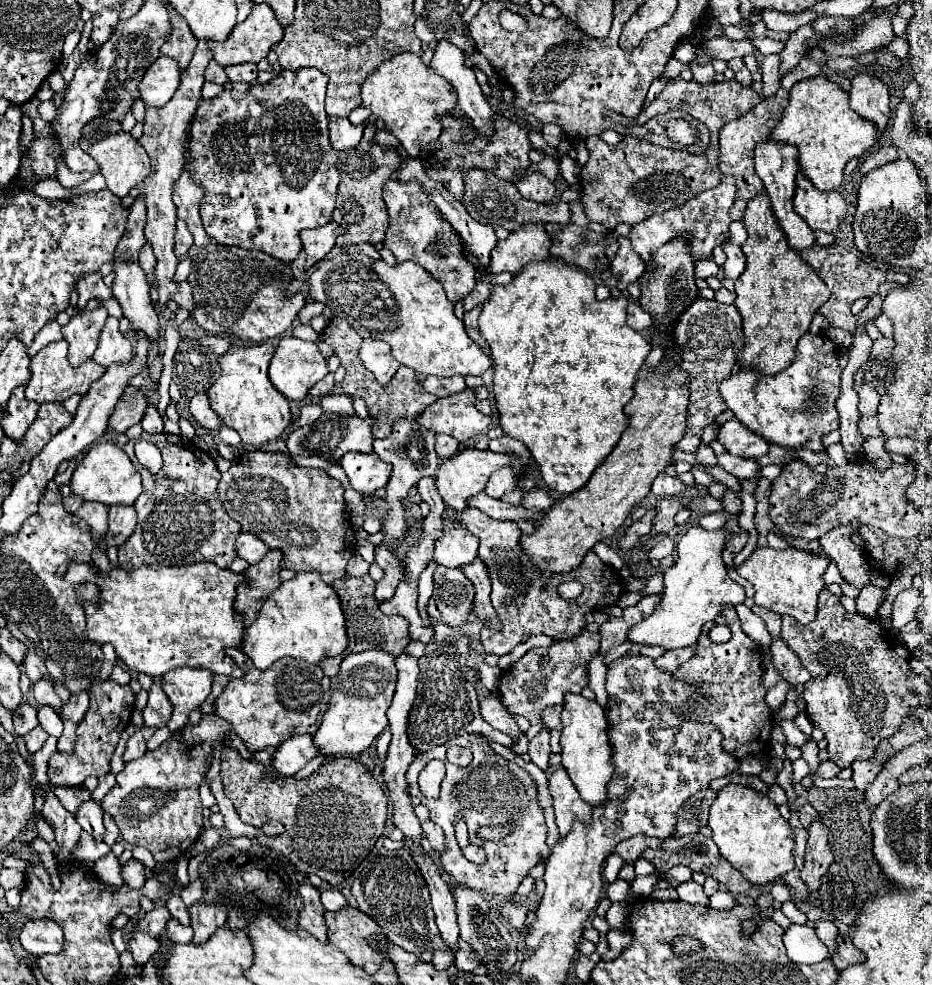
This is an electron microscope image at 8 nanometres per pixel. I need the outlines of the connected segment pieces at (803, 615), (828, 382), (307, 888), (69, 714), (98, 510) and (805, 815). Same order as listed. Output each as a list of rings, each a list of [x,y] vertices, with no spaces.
[[[755,547],[749,559],[745,559],[737,573],[753,583],[755,587],[755,603],[775,611],[777,615],[791,615],[799,623],[807,625],[815,619],[817,611],[817,595],[825,587],[821,575],[829,567],[829,557],[823,553],[809,553],[803,549],[787,547],[783,551],[775,551],[771,547]]]
[[[807,333],[799,339],[795,359],[785,371],[763,375],[751,367],[739,367],[721,381],[719,393],[735,417],[769,443],[821,451],[825,449],[821,437],[839,429],[835,401],[841,393],[841,371],[839,345],[823,335]]]
[[[301,883],[299,895],[303,897],[303,911],[299,913],[299,925],[309,931],[317,941],[329,943],[327,939],[327,925],[325,925],[325,909],[319,901],[319,889],[315,889],[311,883]]]
[[[83,693],[83,695],[73,695],[73,697],[61,707],[61,717],[63,717],[63,719],[69,719],[69,721],[73,721],[73,723],[79,723],[79,721],[85,717],[87,709],[89,709],[89,697],[87,697],[87,693]]]
[[[85,501],[79,511],[75,513],[79,515],[93,531],[95,535],[95,541],[107,533],[107,507],[103,503],[97,503],[97,501]]]
[[[807,803],[807,805],[803,805],[801,809],[799,809],[799,821],[801,821],[801,825],[807,829],[809,827],[809,823],[813,821],[813,819],[817,819],[817,811],[815,811],[815,807],[811,805],[811,803]]]

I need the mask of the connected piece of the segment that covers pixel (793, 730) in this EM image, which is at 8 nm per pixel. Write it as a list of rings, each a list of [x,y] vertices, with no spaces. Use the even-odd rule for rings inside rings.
[[[783,719],[779,725],[781,725],[781,729],[783,729],[783,733],[785,733],[785,737],[787,737],[787,741],[789,741],[791,745],[803,747],[803,745],[807,745],[807,743],[809,743],[809,737],[807,737],[805,733],[801,733],[793,721]]]

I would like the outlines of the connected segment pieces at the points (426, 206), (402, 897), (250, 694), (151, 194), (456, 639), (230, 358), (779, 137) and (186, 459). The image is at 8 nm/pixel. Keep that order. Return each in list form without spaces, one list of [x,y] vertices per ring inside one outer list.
[[[391,179],[383,187],[383,201],[389,213],[389,227],[383,245],[397,257],[399,263],[413,261],[427,269],[437,281],[441,281],[449,301],[461,301],[475,287],[477,269],[463,259],[463,239],[431,203],[429,195],[419,183],[399,183]]]
[[[375,847],[353,871],[351,895],[357,899],[357,907],[371,915],[391,939],[391,943],[415,953],[419,959],[433,963],[439,969],[454,964],[454,957],[447,948],[439,929],[435,925],[435,913],[431,907],[427,883],[411,855],[405,847],[399,851],[387,851],[385,847]]]
[[[227,649],[227,653],[245,671],[245,675],[229,681],[223,693],[215,699],[215,711],[221,719],[231,723],[233,731],[247,743],[251,751],[279,747],[291,735],[315,733],[319,729],[331,697],[329,677],[325,677],[319,665],[285,657],[261,671],[253,667],[243,649]]]
[[[199,41],[195,55],[189,63],[189,69],[185,75],[181,75],[181,85],[175,91],[173,99],[169,103],[165,103],[163,107],[147,107],[145,111],[145,131],[139,139],[139,143],[143,145],[143,149],[147,151],[151,163],[153,163],[153,171],[143,179],[143,187],[145,187],[145,201],[147,201],[147,225],[145,225],[145,237],[147,241],[153,245],[153,253],[157,257],[157,265],[153,271],[153,281],[157,283],[157,291],[159,291],[159,301],[157,305],[161,307],[161,311],[167,309],[167,303],[173,299],[173,295],[179,289],[179,283],[173,279],[175,275],[175,267],[177,267],[177,257],[173,253],[173,235],[175,235],[175,203],[171,199],[171,185],[173,181],[181,175],[183,169],[183,145],[185,145],[185,137],[187,137],[187,127],[195,115],[197,103],[201,99],[201,85],[203,85],[203,71],[207,67],[207,63],[211,61],[211,51],[207,47],[207,41]]]
[[[433,621],[433,629],[435,629],[435,639],[427,645],[425,655],[419,659],[419,669],[421,669],[419,691],[413,709],[409,713],[409,727],[407,727],[411,743],[415,745],[417,751],[429,751],[433,745],[447,743],[457,735],[477,733],[477,735],[485,735],[491,741],[499,741],[505,747],[511,747],[513,741],[507,735],[495,731],[489,723],[483,721],[479,713],[479,701],[475,689],[467,683],[465,671],[467,671],[469,639],[465,631],[435,621]]]
[[[231,341],[229,351],[219,357],[221,375],[207,391],[211,409],[215,409],[223,423],[233,427],[241,435],[241,441],[251,447],[261,447],[277,439],[291,421],[289,401],[273,387],[267,377],[267,367],[273,353],[275,347],[269,342],[244,347],[237,341]]]
[[[813,77],[793,85],[783,119],[773,129],[775,141],[797,145],[799,165],[819,191],[837,189],[843,181],[843,167],[849,159],[861,157],[879,139],[875,123],[857,115],[849,107],[849,95],[827,77]]]
[[[143,431],[139,439],[147,439],[147,441],[155,443],[161,449],[161,453],[163,453],[163,469],[157,475],[153,475],[135,459],[133,447],[135,447],[137,439],[129,441],[123,447],[123,451],[129,455],[131,463],[141,473],[143,493],[135,501],[137,527],[131,533],[131,539],[127,539],[119,547],[119,565],[125,571],[131,571],[131,569],[141,567],[141,565],[189,565],[189,563],[199,563],[199,561],[213,561],[219,567],[229,567],[231,561],[237,557],[235,539],[241,533],[241,525],[237,521],[233,521],[227,515],[227,511],[223,511],[221,499],[217,495],[217,483],[221,479],[221,473],[219,473],[215,461],[209,457],[209,453],[195,447],[189,439],[185,439],[181,435],[145,433]]]

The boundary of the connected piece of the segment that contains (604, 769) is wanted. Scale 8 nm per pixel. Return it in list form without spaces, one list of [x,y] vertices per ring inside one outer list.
[[[567,693],[561,713],[561,755],[563,755],[563,767],[567,769],[571,781],[575,783],[579,795],[591,805],[605,803],[607,799],[607,783],[613,775],[613,767],[609,763],[611,749],[607,743],[607,721],[603,715],[603,707],[597,701],[589,701],[579,693]]]

